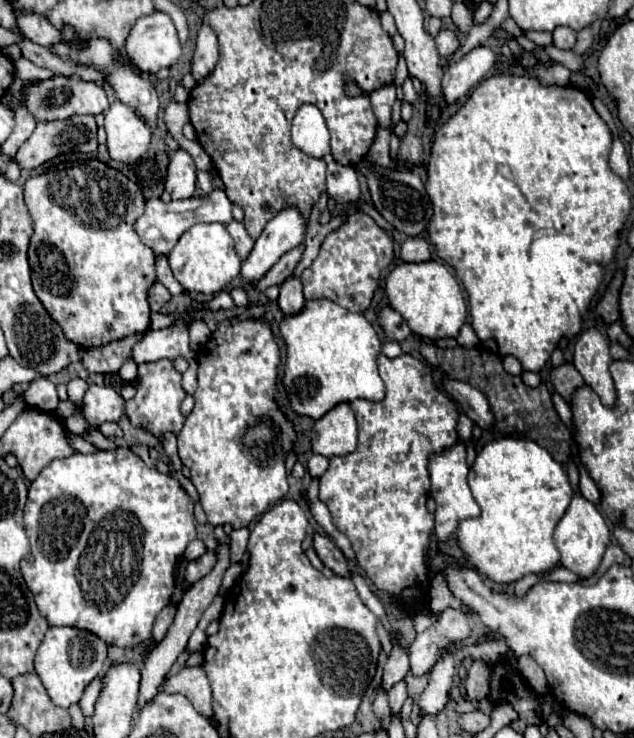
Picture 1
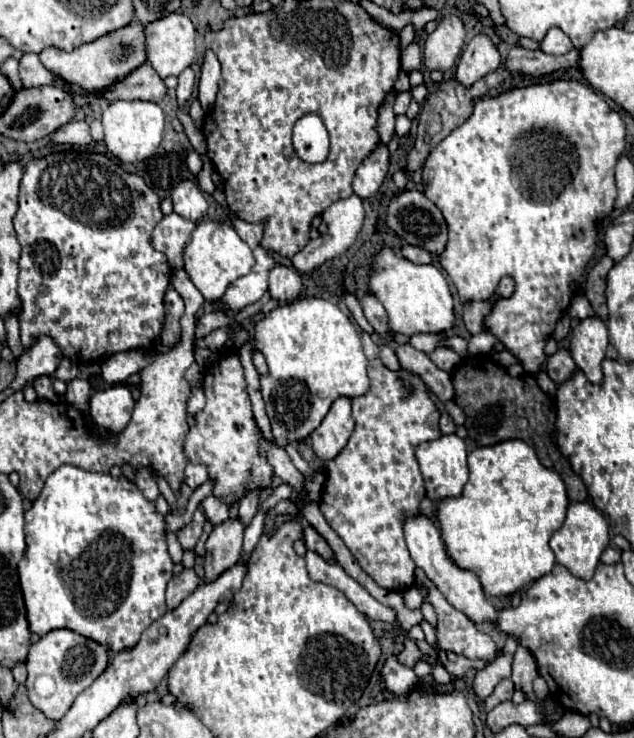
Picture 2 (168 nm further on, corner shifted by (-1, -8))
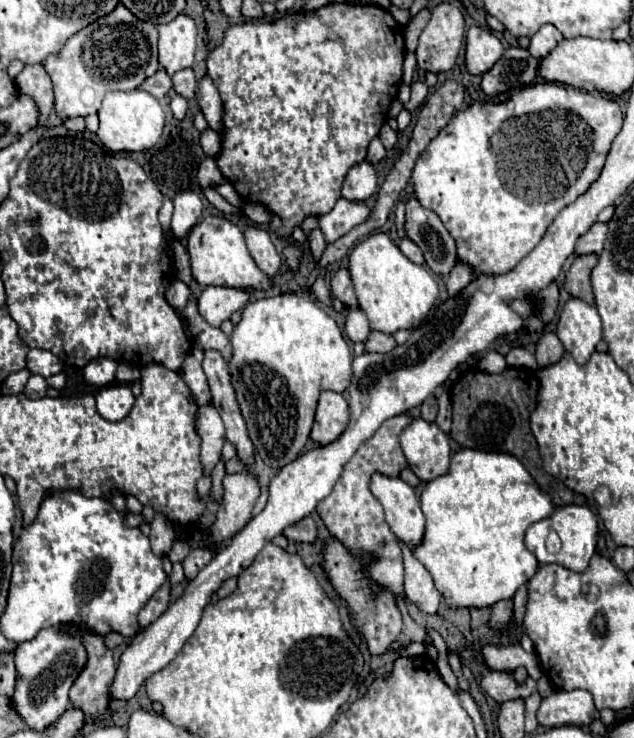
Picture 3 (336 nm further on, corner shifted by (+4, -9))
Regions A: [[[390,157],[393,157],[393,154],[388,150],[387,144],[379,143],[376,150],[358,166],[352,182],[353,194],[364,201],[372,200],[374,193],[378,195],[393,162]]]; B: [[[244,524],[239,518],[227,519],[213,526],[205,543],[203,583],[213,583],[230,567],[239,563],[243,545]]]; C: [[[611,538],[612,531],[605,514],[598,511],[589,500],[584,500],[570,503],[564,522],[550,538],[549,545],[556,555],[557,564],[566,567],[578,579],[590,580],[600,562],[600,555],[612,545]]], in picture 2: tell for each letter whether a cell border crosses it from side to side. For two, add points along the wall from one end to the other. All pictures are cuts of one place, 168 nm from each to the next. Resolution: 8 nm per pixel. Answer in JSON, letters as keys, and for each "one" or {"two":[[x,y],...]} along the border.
{"A":"one","B":"one","C":"one"}

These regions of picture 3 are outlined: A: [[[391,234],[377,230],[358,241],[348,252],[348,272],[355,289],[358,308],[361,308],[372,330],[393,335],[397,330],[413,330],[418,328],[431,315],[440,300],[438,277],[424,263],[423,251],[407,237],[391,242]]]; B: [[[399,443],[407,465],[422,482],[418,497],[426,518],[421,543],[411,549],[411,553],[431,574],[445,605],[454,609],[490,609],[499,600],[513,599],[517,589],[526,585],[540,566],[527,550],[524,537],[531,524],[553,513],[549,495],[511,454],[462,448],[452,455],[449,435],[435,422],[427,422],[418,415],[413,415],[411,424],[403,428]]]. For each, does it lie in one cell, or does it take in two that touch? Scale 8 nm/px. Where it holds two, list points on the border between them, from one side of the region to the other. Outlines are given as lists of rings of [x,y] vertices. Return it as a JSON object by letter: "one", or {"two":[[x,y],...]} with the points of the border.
{"A":{"two":[[397,242],[398,248],[412,261],[424,264]]},"B":{"two":[[452,455],[445,473],[437,475],[422,484]]}}

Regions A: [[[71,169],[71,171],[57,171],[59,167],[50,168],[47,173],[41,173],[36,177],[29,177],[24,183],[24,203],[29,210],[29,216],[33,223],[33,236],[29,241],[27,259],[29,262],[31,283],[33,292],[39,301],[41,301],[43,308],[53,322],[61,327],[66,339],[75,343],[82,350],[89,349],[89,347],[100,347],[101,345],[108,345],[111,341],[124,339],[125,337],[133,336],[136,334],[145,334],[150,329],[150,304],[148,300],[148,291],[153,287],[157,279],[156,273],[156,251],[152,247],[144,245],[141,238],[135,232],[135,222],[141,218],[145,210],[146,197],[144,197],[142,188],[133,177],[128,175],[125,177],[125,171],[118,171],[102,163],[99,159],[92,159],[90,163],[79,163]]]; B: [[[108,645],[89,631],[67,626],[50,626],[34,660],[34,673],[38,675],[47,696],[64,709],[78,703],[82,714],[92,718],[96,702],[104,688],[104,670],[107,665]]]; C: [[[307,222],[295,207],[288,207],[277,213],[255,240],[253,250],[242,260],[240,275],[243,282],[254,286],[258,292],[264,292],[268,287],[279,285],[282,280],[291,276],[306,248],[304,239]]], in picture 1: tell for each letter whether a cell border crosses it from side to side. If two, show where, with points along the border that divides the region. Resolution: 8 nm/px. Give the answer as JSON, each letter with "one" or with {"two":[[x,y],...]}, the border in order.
{"A":"one","B":{"two":[[102,675],[96,676],[83,689],[78,702]]},"C":{"two":[[303,242],[301,241],[293,248],[287,250],[253,285]]}}

